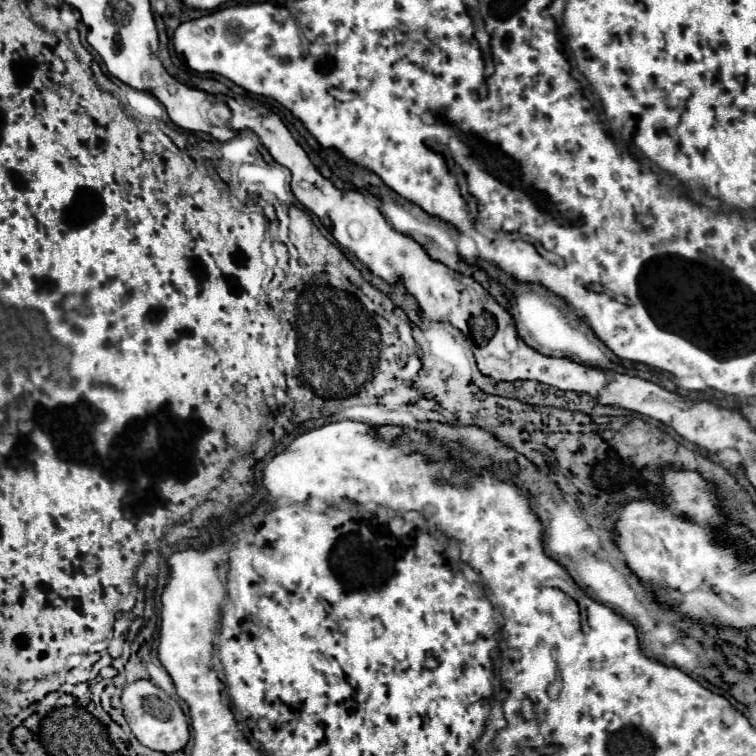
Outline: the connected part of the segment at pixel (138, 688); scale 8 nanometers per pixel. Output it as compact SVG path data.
M135 680L127 684L121 692L121 704L123 704L123 714L129 722L133 736L143 746L171 754L171 752L181 750L187 744L189 724L185 720L185 714L181 712L179 704L171 696L167 696L163 690L153 686L149 680Z

